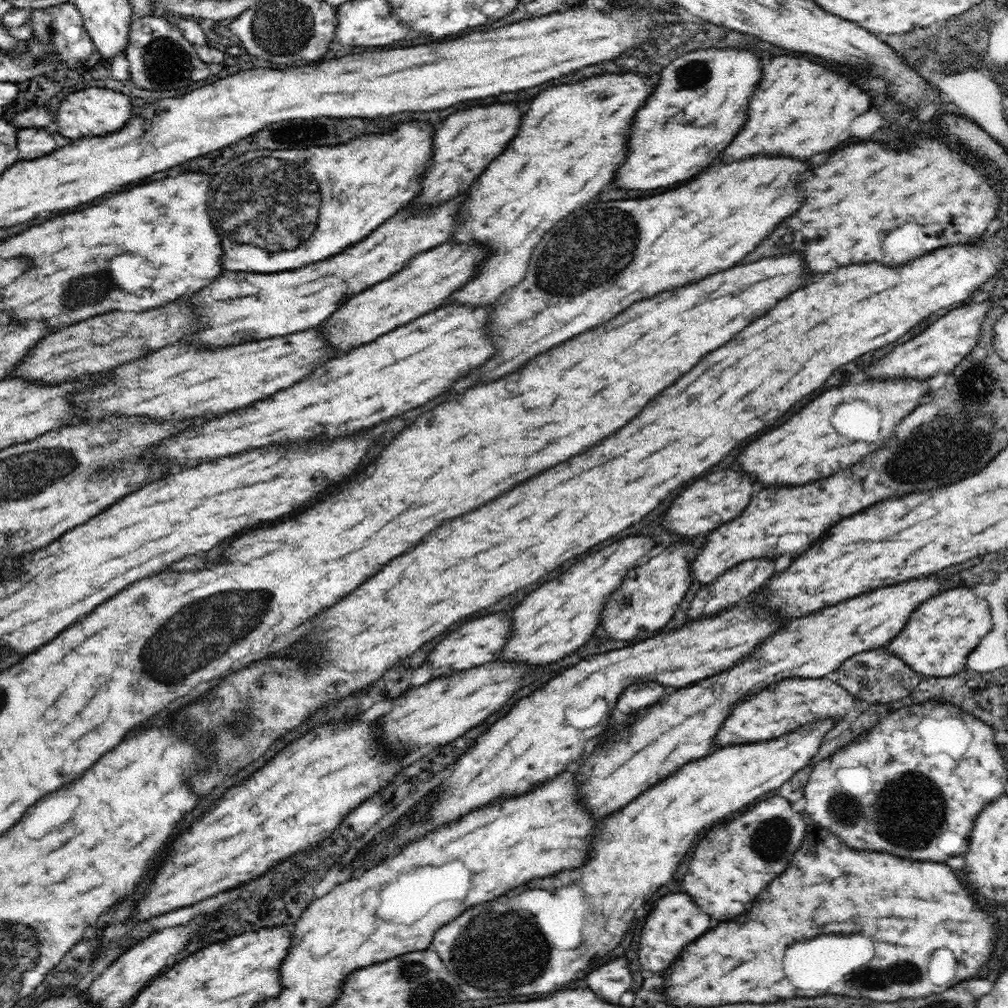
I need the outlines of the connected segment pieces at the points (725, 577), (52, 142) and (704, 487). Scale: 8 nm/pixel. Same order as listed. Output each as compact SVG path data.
M752 558L752 560L746 560L736 564L736 566L732 566L732 568L727 569L722 576L718 576L710 584L701 585L696 596L692 599L689 611L687 612L686 622L714 616L720 610L726 610L730 606L736 605L738 600L740 602L747 600L751 597L750 594L752 592L762 590L762 586L770 581L772 574L774 574L774 560L769 558Z
M22 128L18 132L18 152L20 158L24 160L32 160L32 158L40 158L44 154L50 154L62 146L66 146L70 140L56 134L56 132L48 132L44 128Z
M722 470L714 472L698 482L694 482L688 490L684 490L668 508L662 526L672 533L682 536L698 536L730 522L732 518L740 516L742 510L750 502L750 494L754 490L754 480L744 474L742 470Z

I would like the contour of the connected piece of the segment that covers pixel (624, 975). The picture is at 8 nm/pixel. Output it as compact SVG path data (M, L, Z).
M616 958L602 968L588 974L588 986L598 996L601 996L610 1004L620 1004L620 998L624 992L630 990L632 984L632 972L628 970L628 960Z

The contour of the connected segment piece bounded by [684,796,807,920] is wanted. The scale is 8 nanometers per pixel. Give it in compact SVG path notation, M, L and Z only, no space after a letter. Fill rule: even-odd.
M780 796L768 798L752 810L742 811L742 816L714 826L698 842L688 874L684 876L684 886L696 904L710 916L716 920L732 920L750 910L756 900L754 894L760 894L770 880L786 870L807 831L807 822L802 820L804 815L794 811L791 803Z

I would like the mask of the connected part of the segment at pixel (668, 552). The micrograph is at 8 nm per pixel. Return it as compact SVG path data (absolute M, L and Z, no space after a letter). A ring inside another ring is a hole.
M672 544L666 550L660 548L628 572L618 590L614 590L602 604L602 622L600 629L592 641L614 638L614 640L632 640L640 632L654 632L664 628L689 588L690 564L697 554L692 544Z

